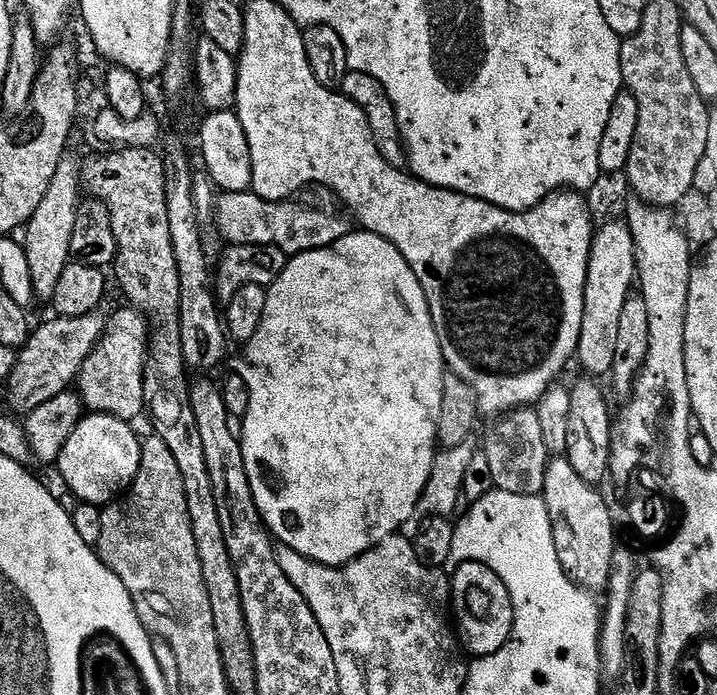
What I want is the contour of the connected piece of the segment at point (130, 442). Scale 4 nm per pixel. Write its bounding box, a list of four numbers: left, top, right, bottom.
[58,412,142,506]

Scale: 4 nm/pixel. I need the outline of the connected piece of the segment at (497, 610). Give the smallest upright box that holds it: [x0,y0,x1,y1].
[452,561,515,658]

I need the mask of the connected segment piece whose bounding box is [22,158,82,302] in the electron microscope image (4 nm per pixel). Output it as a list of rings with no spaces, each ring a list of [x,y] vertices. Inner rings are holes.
[[[65,158],[61,160],[38,210],[34,210],[31,220],[26,225],[28,237],[22,243],[26,250],[26,258],[30,262],[30,278],[34,278],[34,290],[37,297],[44,302],[51,301],[58,290],[58,280],[62,278],[62,270],[70,263],[72,251],[70,238],[74,238],[74,222],[76,212],[82,203],[82,164],[81,161]]]

